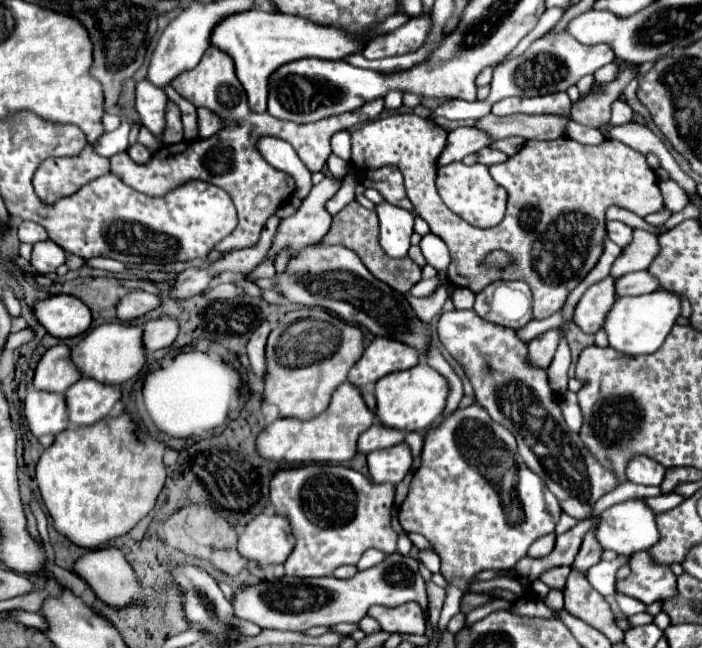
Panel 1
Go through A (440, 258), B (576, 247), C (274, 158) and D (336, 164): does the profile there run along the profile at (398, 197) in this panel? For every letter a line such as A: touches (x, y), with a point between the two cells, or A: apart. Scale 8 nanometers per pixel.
A: apart
B: touches (402, 180)
C: apart
D: apart

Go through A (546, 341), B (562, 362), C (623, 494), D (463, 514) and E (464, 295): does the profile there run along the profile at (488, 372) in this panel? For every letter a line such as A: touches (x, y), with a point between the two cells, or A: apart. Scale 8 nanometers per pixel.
A: touches (530, 361)
B: touches (549, 384)
C: touches (600, 497)
D: touches (521, 456)
E: touches (462, 309)

